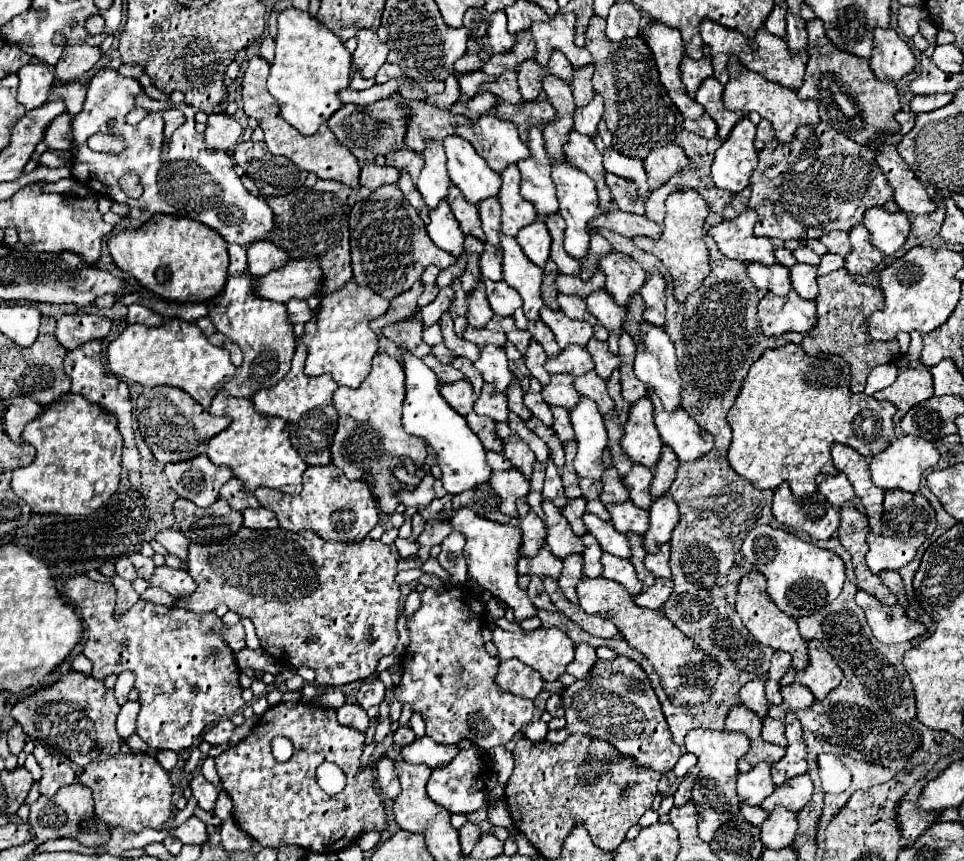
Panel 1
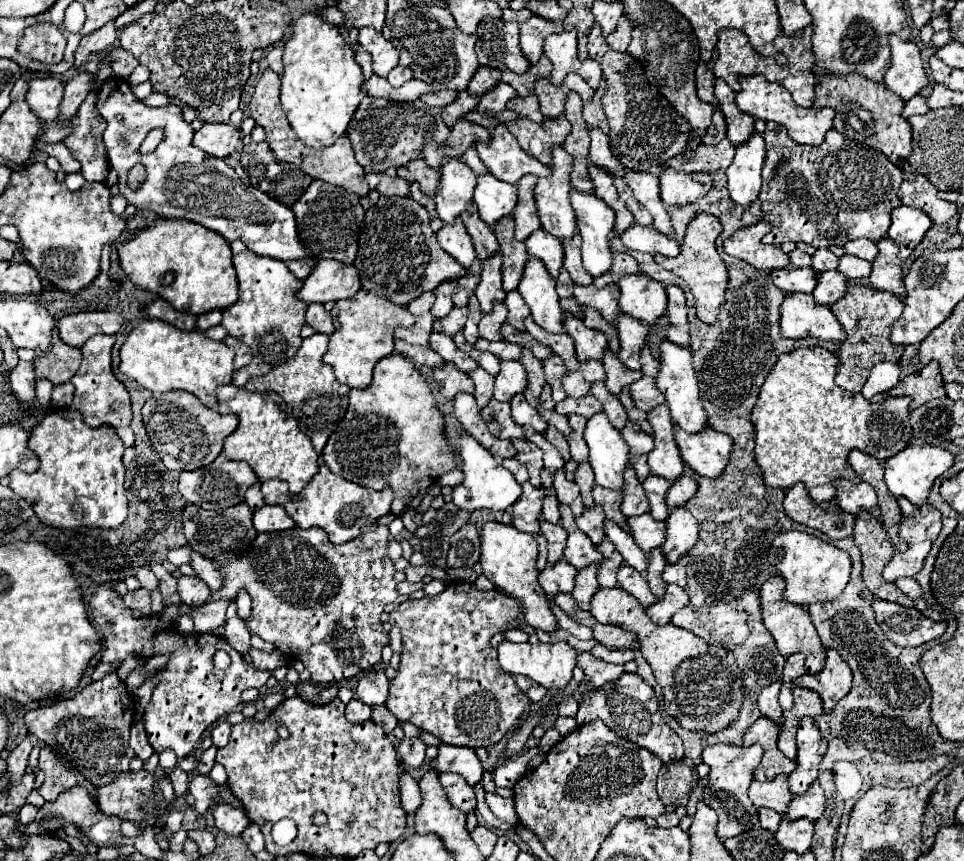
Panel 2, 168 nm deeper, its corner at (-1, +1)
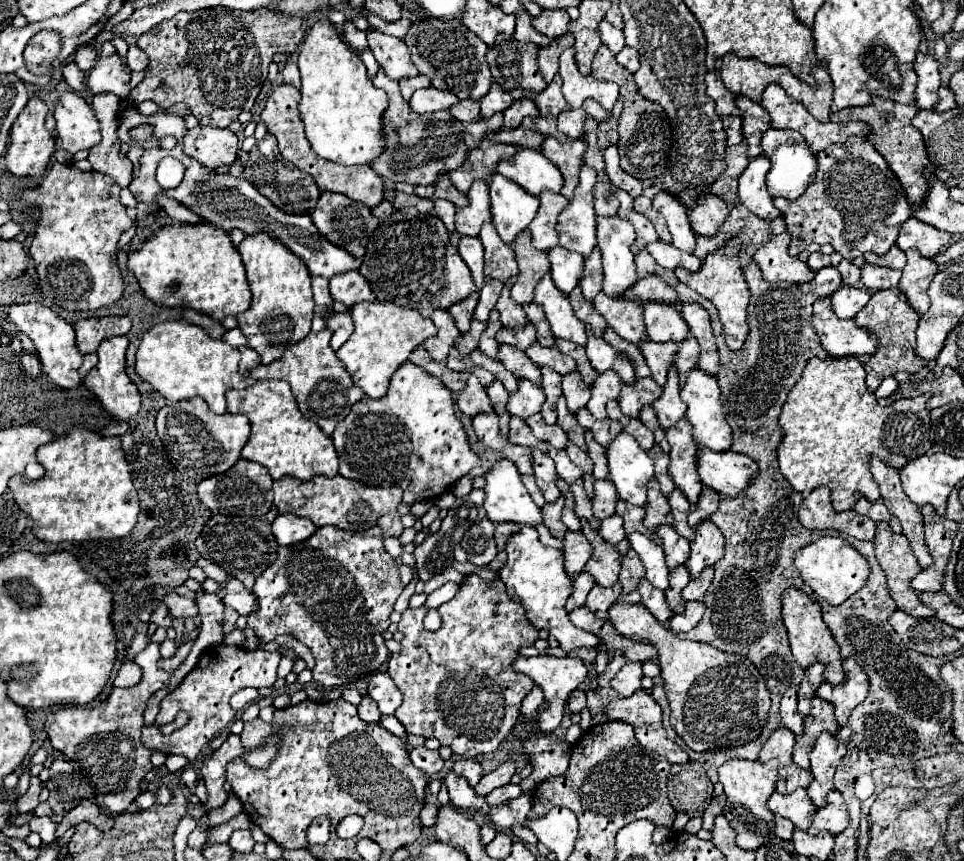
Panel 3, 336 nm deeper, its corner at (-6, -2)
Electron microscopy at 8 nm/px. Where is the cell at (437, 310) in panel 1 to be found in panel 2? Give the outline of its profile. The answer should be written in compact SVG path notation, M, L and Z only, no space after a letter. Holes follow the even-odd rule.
M454 306L448 316L444 316L444 318L440 318L440 320L434 322L434 330L440 330L440 332L452 336L452 334L456 334L458 330L464 328L466 318L468 318L466 306L464 306L464 308L456 308L456 306Z

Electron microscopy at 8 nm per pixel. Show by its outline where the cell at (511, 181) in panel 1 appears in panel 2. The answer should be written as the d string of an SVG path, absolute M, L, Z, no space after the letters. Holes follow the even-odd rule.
M526 174L518 180L516 188L518 188L518 202L512 210L512 218L516 222L514 228L514 238L516 240L524 240L528 238L534 230L540 228L540 220L536 214L536 206L534 206L534 198L532 198L532 186L536 186L536 176Z

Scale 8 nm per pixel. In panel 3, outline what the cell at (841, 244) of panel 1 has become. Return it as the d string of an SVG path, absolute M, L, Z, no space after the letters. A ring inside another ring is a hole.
M893 245L893 249L887 253L887 255L881 255L877 257L875 253L867 253L865 255L865 261L867 263L873 263L873 265L879 265L879 267L889 267L889 269L903 269L905 263L907 263L907 257L901 249L897 249Z

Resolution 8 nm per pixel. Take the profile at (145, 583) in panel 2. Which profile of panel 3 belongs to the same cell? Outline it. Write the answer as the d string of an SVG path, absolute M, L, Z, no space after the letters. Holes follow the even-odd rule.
M169 593L169 597L165 597L165 605L167 605L173 619L183 619L185 621L187 617L191 617L191 619L195 619L196 626L201 624L201 619L197 615L197 605L195 605L193 599L181 597L177 593Z

